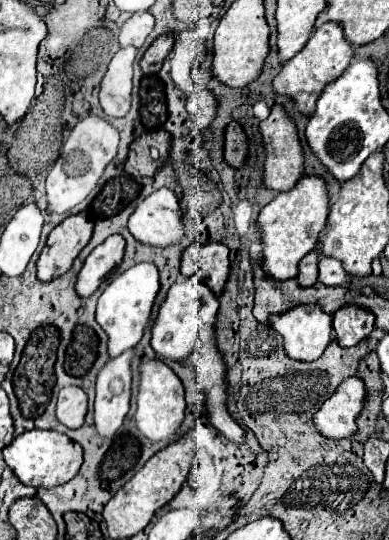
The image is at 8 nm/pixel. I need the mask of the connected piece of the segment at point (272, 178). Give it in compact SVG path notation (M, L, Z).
M275 105L271 109L271 115L265 121L261 121L259 133L263 137L263 147L265 147L263 181L261 181L261 185L265 189L269 189L269 191L275 191L275 193L289 191L291 187L295 187L295 183L303 175L303 147L299 143L295 123L287 117L287 113L281 107Z

